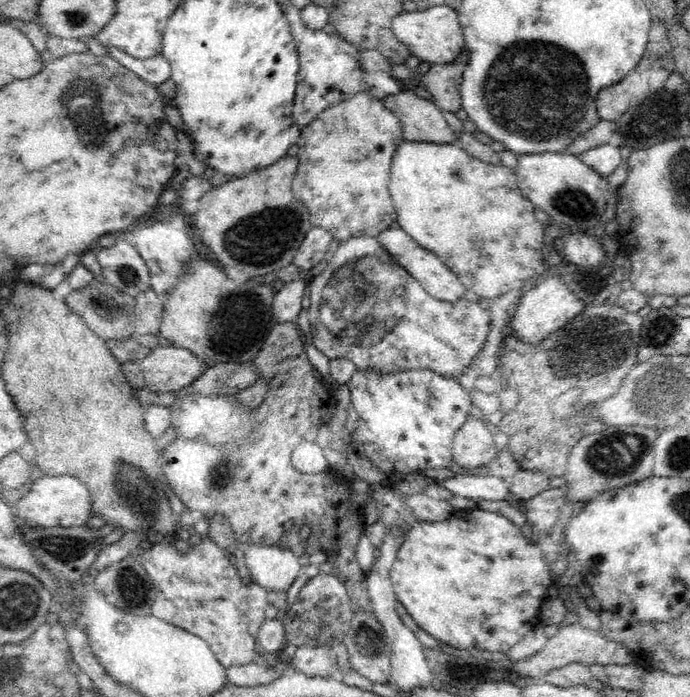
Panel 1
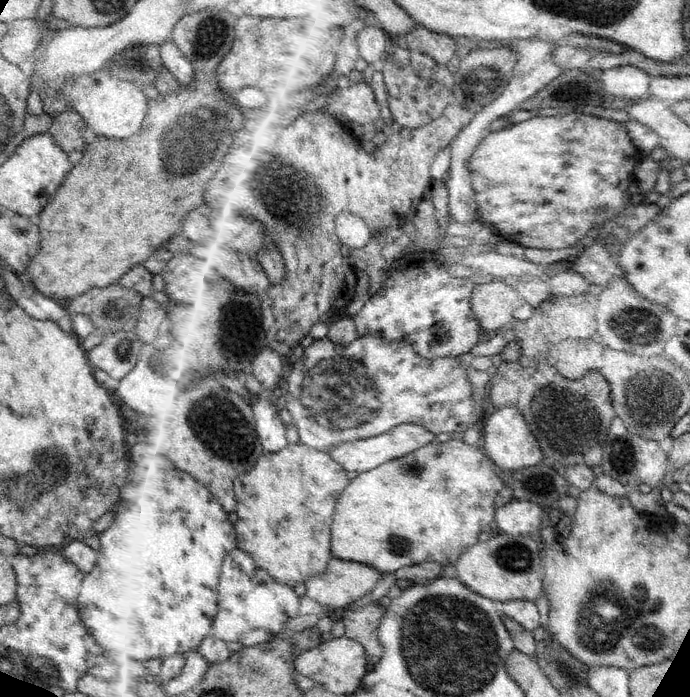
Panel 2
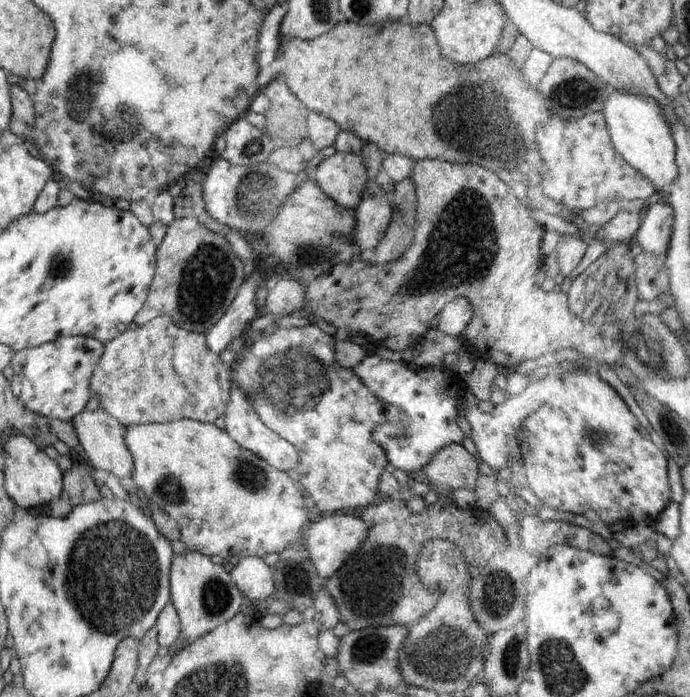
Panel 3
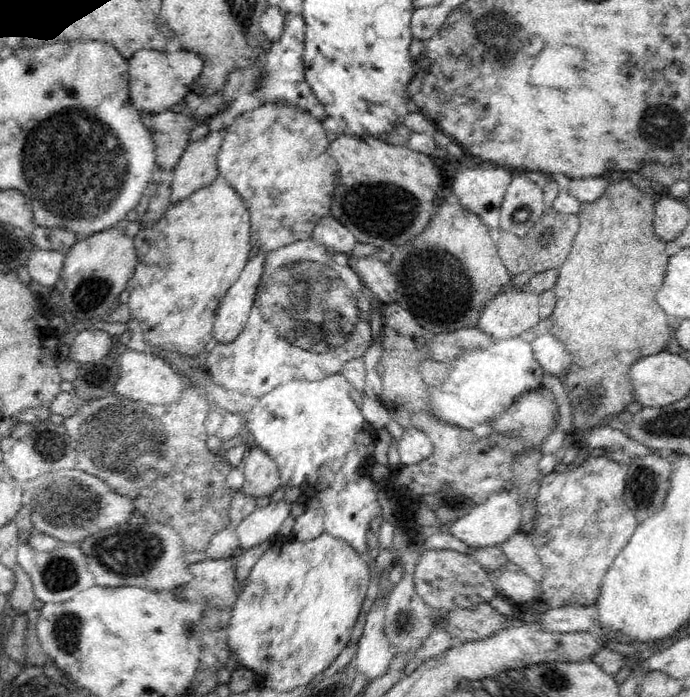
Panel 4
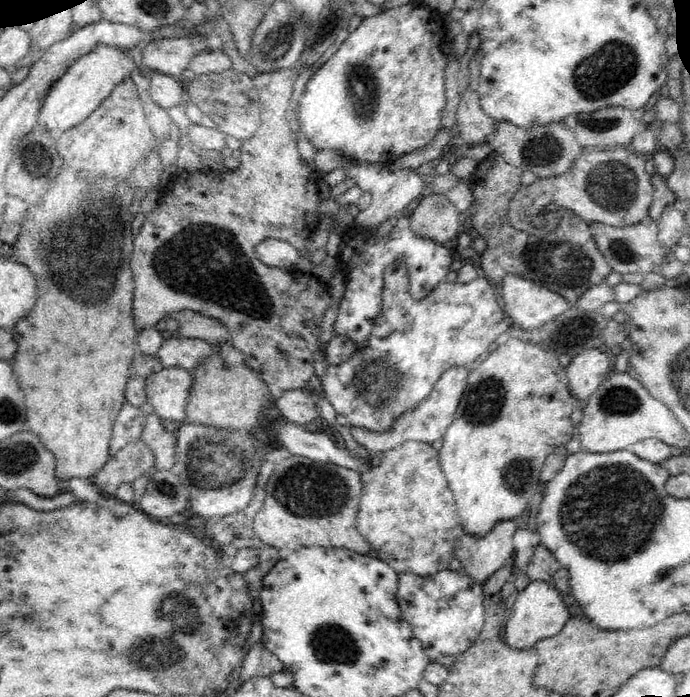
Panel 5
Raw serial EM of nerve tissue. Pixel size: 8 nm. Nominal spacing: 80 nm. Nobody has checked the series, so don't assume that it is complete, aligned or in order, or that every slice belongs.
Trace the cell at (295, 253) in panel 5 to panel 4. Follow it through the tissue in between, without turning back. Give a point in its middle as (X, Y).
(414, 447)

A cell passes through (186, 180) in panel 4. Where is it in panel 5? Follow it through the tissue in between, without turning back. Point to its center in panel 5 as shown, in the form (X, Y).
(482, 555)

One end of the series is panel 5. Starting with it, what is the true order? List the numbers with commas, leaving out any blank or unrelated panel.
5, 3, 2, 1, 4

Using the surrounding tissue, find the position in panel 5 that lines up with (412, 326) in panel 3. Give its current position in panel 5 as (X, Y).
(297, 293)

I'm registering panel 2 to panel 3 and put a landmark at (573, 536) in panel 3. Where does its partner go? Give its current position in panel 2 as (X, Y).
(616, 232)

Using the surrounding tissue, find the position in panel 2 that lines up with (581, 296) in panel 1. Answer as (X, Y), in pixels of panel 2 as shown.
(539, 471)

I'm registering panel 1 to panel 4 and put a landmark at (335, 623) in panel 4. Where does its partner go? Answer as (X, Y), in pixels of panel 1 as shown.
(436, 610)

